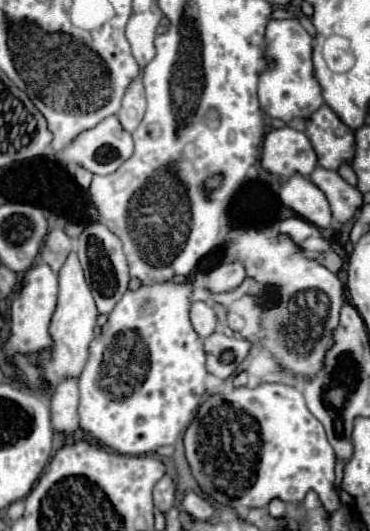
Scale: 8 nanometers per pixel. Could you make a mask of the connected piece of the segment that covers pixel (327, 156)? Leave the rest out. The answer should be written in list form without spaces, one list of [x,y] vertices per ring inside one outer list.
[[[321,105],[321,109],[307,119],[307,123],[305,135],[309,137],[321,167],[337,169],[343,161],[353,159],[353,131],[327,105]]]

